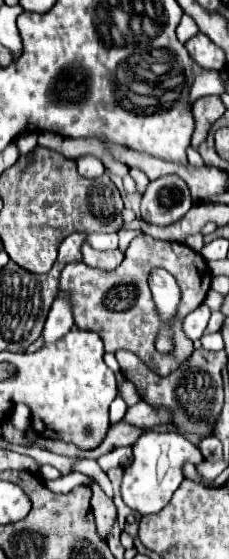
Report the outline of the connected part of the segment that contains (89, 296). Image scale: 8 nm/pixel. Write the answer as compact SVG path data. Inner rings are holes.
M141 234L131 242L125 260L119 268L105 272L99 268L89 268L81 262L73 262L65 266L59 288L73 294L73 318L77 328L97 332L103 338L107 352L117 352L119 348L133 350L151 370L155 370L161 376L167 376L173 370L177 370L193 352L193 342L185 336L181 322L189 312L203 304L209 286L211 272L201 254L197 254L185 244L163 242L147 234ZM155 264L173 274L181 290L181 306L177 308L177 318L173 322L173 350L169 354L161 354L159 350L155 350L157 330L161 330L163 326L163 322L157 318L157 308L153 306L153 296L147 284L149 270Z

